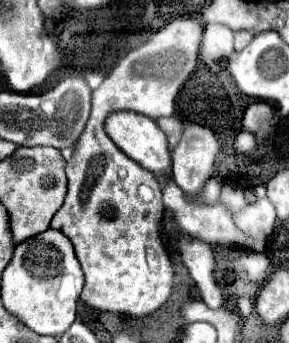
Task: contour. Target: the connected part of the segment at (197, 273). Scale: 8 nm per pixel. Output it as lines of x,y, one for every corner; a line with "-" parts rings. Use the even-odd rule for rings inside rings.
180,237
178,241
178,249
182,253
182,261
188,267
200,295
202,301
210,307
210,309
220,309
224,303
224,297
220,293
220,287
216,285
214,279
214,267
216,267
216,259
212,255
212,249
208,243
198,241
194,237

